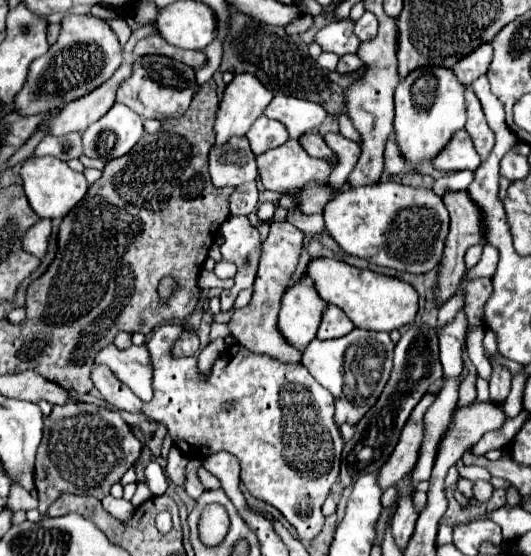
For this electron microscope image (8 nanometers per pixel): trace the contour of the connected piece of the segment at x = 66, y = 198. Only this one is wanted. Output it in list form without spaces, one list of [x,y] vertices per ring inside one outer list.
[[[30,156],[20,168],[20,178],[30,206],[40,218],[64,218],[88,192],[84,174],[74,172],[66,162],[54,156]]]

